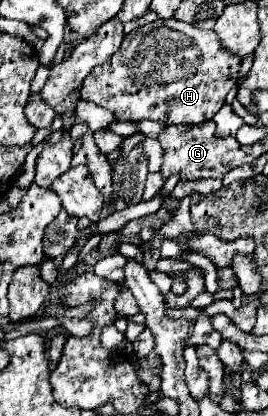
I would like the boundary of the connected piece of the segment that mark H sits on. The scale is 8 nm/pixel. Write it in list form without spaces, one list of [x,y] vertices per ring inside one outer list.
[[[176,18],[156,20],[124,36],[118,52],[86,76],[80,96],[114,110],[118,120],[202,124],[224,106],[240,64],[242,58],[226,50],[214,30],[200,30]]]

